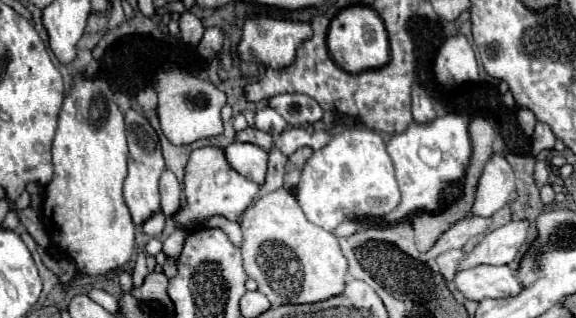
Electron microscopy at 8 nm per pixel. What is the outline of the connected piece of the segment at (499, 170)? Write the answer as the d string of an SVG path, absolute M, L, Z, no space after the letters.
M493 153L491 161L487 161L485 171L479 179L469 217L471 215L491 217L497 209L511 203L513 199L515 199L515 177L511 165L503 155Z

